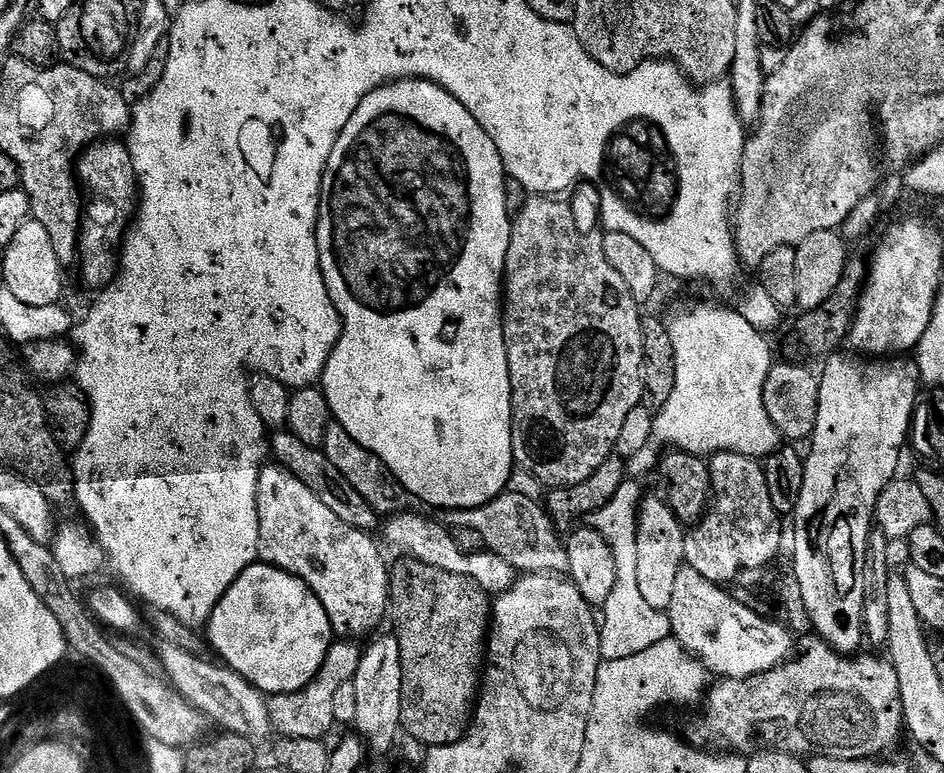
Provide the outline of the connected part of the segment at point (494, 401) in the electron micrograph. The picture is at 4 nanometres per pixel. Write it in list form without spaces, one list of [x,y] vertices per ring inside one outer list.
[[[397,80],[395,84],[385,84],[383,88],[371,92],[358,106],[358,110],[354,110],[350,122],[346,122],[338,142],[334,142],[334,150],[330,154],[328,165],[324,167],[324,177],[320,187],[320,217],[316,220],[316,241],[320,251],[322,278],[326,284],[328,297],[332,299],[332,305],[336,307],[342,325],[340,341],[336,343],[335,350],[330,354],[322,377],[322,391],[328,404],[328,411],[331,419],[344,427],[344,432],[349,435],[350,440],[360,444],[366,451],[371,452],[383,462],[384,467],[392,473],[396,483],[403,486],[409,497],[416,499],[417,496],[422,503],[429,504],[432,508],[444,508],[443,510],[481,508],[483,504],[489,504],[497,496],[505,495],[507,488],[504,487],[507,486],[508,479],[512,476],[512,468],[514,469],[512,459],[512,383],[508,369],[508,355],[504,341],[504,317],[502,315],[502,273],[512,233],[512,220],[504,212],[471,212],[468,209],[468,196],[470,199],[476,200],[479,196],[486,195],[487,192],[496,192],[503,180],[506,180],[504,164],[500,161],[500,155],[492,139],[481,130],[480,123],[449,92],[442,90],[437,84],[429,83],[428,80]]]

